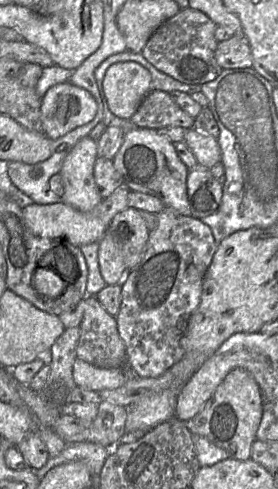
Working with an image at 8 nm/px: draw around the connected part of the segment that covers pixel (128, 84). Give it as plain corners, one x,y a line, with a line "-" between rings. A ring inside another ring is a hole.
133,61
113,64
106,71
103,91
109,111
120,119
129,120
151,92
151,74

